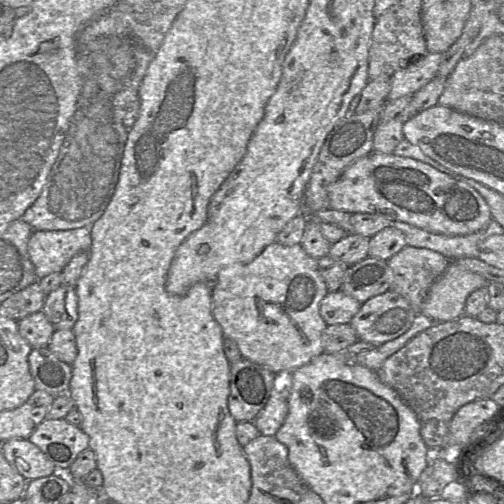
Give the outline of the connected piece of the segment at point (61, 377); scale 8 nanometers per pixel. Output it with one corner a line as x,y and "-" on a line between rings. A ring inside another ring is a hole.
33,348
28,356
35,388
56,397
68,394
72,375
71,365
59,360
48,348

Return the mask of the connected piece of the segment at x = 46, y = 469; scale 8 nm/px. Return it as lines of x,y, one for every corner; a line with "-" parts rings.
11,439
3,442
3,455
7,462
26,480
50,476
54,464
28,439

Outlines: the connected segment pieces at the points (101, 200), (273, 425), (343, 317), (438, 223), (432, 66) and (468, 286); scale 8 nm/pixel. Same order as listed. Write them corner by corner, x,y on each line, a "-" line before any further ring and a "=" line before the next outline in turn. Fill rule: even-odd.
110,9
89,22
77,37
77,50
82,59
84,83
60,152
49,173
45,187
36,201
21,217
34,230
64,231
92,226
106,210
114,194
127,141
128,128
123,124
126,106
138,99
138,90
155,54
132,36
122,15
=
273,388
261,413
254,420
260,435
275,436
288,414
288,393
276,392
=
341,290
328,292
321,300
319,313
326,325
350,324
361,303
=
372,152
351,164
330,186
330,208
349,214
380,214
423,230
464,236
485,228
492,215
485,199
471,186
409,157
=
428,52
418,60
391,75
387,101
412,96
438,75
442,53
=
450,261
445,272
431,285
420,313
435,321
447,322
465,314
467,297
489,282
456,261

